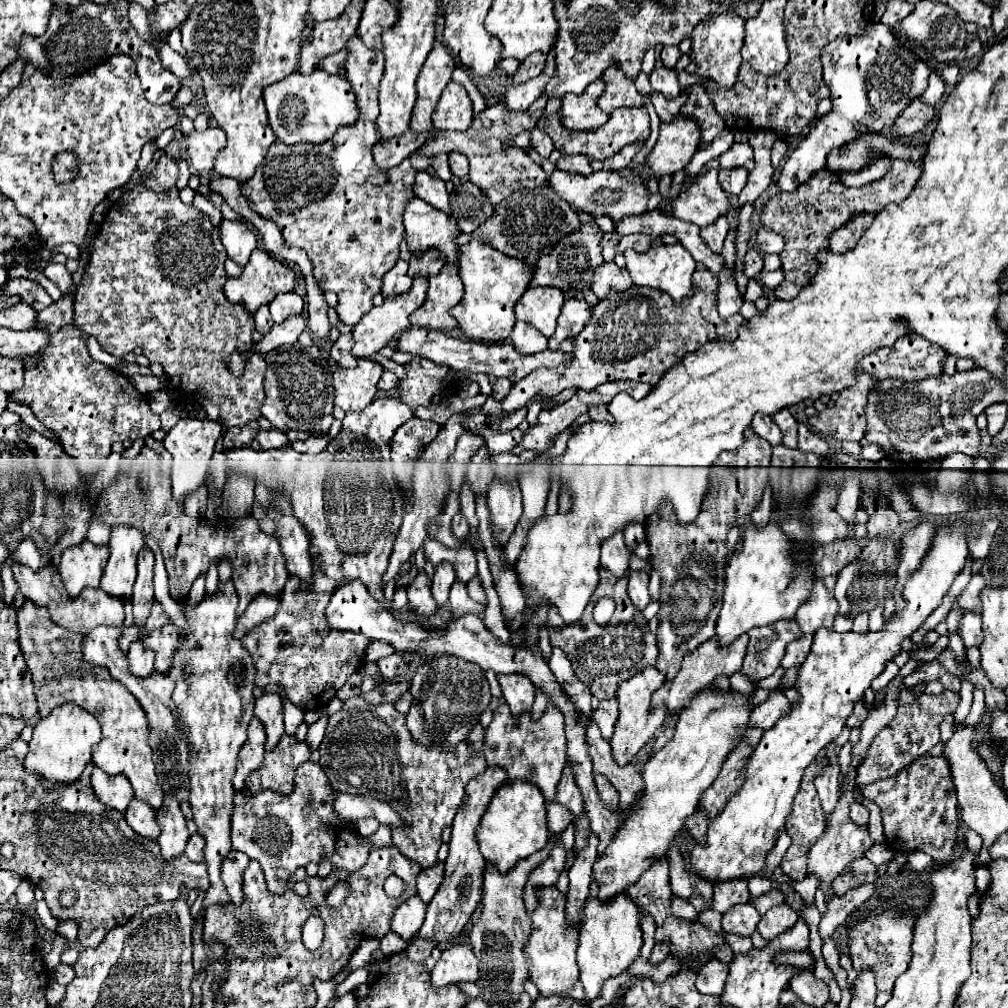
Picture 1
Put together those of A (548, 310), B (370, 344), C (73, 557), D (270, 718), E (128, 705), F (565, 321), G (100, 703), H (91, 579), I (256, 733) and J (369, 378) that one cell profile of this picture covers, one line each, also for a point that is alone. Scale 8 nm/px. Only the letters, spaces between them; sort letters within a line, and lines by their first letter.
A
B
C H
D
E G
F
I
J

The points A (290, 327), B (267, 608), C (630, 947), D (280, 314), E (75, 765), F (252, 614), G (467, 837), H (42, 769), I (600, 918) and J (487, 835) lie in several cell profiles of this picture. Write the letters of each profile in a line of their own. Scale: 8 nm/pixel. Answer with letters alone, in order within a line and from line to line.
A
B F
C I
D
E H
G
J

